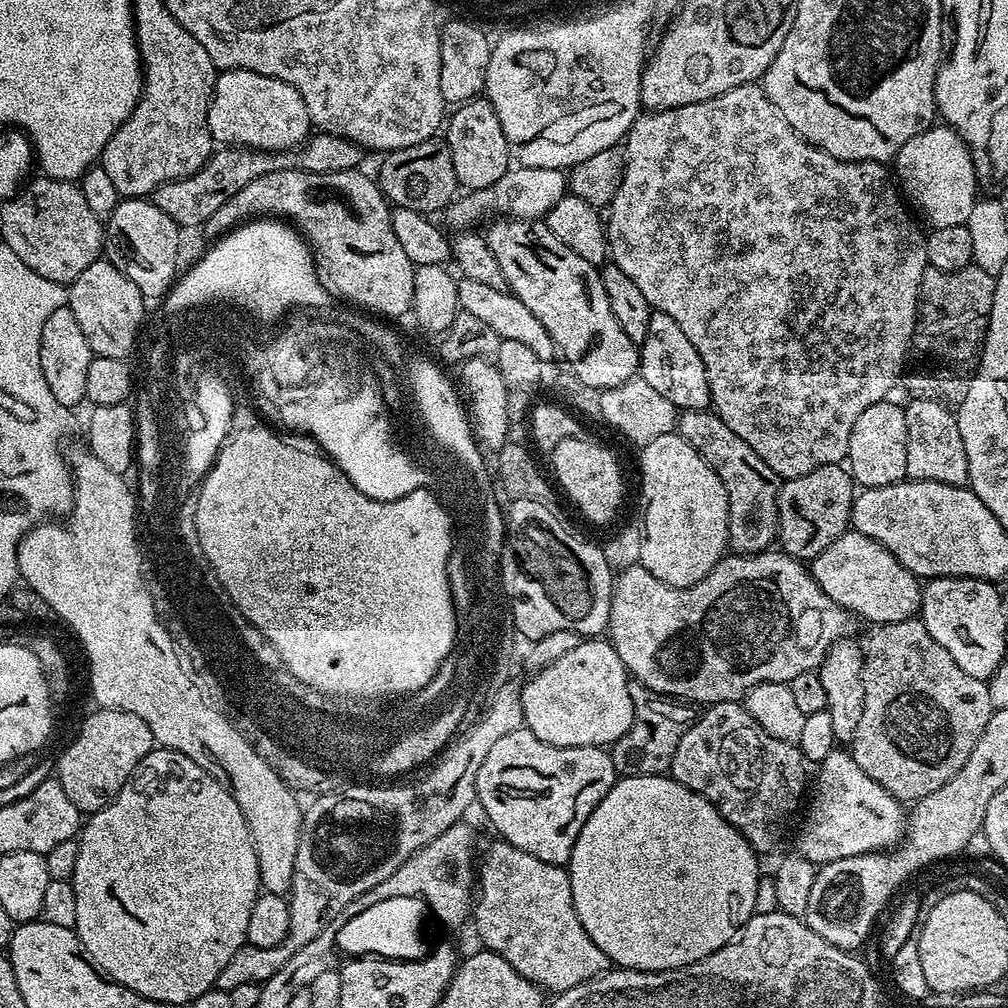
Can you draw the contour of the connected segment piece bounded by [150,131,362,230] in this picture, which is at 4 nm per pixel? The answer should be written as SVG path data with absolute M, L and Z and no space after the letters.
M322 131L309 135L306 143L297 152L292 150L262 152L254 148L220 146L194 174L158 186L152 191L150 199L154 206L158 206L158 210L162 210L162 214L167 214L174 223L180 225L181 229L199 229L208 221L210 214L218 210L218 206L224 205L232 195L238 194L242 186L254 182L254 178L262 178L262 174L294 167L303 168L305 172L359 169L361 167L360 155L362 155L360 145L341 136Z

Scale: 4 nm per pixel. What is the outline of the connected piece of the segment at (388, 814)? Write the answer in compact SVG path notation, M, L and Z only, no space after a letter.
M519 683L502 685L493 694L492 701L490 699L487 701L479 720L469 723L455 739L445 745L428 769L433 768L421 780L416 780L413 784L392 782L389 783L392 784L389 788L367 788L364 784L358 785L357 788L345 787L343 791L329 791L327 794L317 795L315 797L317 800L309 808L307 805L303 809L298 854L294 858L292 886L287 893L290 930L285 940L273 947L274 951L298 954L298 950L317 938L318 934L322 934L332 922L338 920L347 903L359 895L366 894L368 890L373 890L380 882L386 881L386 878L394 874L416 851L422 850L432 839L438 838L448 828L465 819L468 807L477 803L478 770L482 770L486 754L490 754L498 738L525 727L520 690Z

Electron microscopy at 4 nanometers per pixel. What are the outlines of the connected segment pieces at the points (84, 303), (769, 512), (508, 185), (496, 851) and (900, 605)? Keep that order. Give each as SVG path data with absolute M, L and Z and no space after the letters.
M106 258L95 260L78 278L74 278L68 288L66 307L78 318L78 326L82 326L82 334L86 334L86 342L90 342L93 353L106 358L125 359L132 347L135 346L136 336L142 331L145 323L144 304L146 298Z
M712 410L681 411L678 416L680 436L698 450L698 454L718 474L728 499L728 548L741 556L756 556L773 547L780 527L780 486L782 477L774 474L754 450Z
M519 166L509 167L506 174L502 174L502 178L498 178L498 182L494 182L494 186L486 186L485 188L474 188L465 191L463 194L457 195L456 199L444 209L442 220L452 227L452 230L472 230L477 226L483 225L489 218L499 214L504 218L513 220L530 220L533 222L539 221L547 216L551 210L568 192L567 175L558 168L522 168Z
M502 839L493 841L484 852L480 874L478 870L478 891L474 896L474 922L476 920L476 932L484 943L481 945L506 958L522 978L534 982L548 994L565 992L609 971L608 956L602 954L589 937L573 908L573 890L567 869L563 865L542 862L542 858L534 858L534 854L526 854L526 850L518 850Z
M849 530L843 532L822 554L810 562L810 574L818 586L838 606L845 608L853 617L869 620L869 625L879 626L911 620L920 611L921 581L890 550L886 550L869 536Z

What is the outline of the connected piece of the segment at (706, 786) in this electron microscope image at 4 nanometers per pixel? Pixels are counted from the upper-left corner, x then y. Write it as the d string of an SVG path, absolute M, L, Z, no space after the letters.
M727 700L721 704L705 707L701 712L704 713L701 716L699 713L693 719L690 730L682 734L678 750L674 750L670 775L682 786L694 790L694 794L702 794L702 798L709 800L718 810L718 814L722 814L722 818L730 822L730 826L739 830L742 838L746 838L748 845L757 854L764 854L783 838L792 815L796 811L797 813L801 811L802 801L810 784L809 774L807 776L804 773L804 768L806 769L804 755L793 741L779 740L766 734L766 730L762 730L762 726L758 726L758 722L750 718L743 703Z

